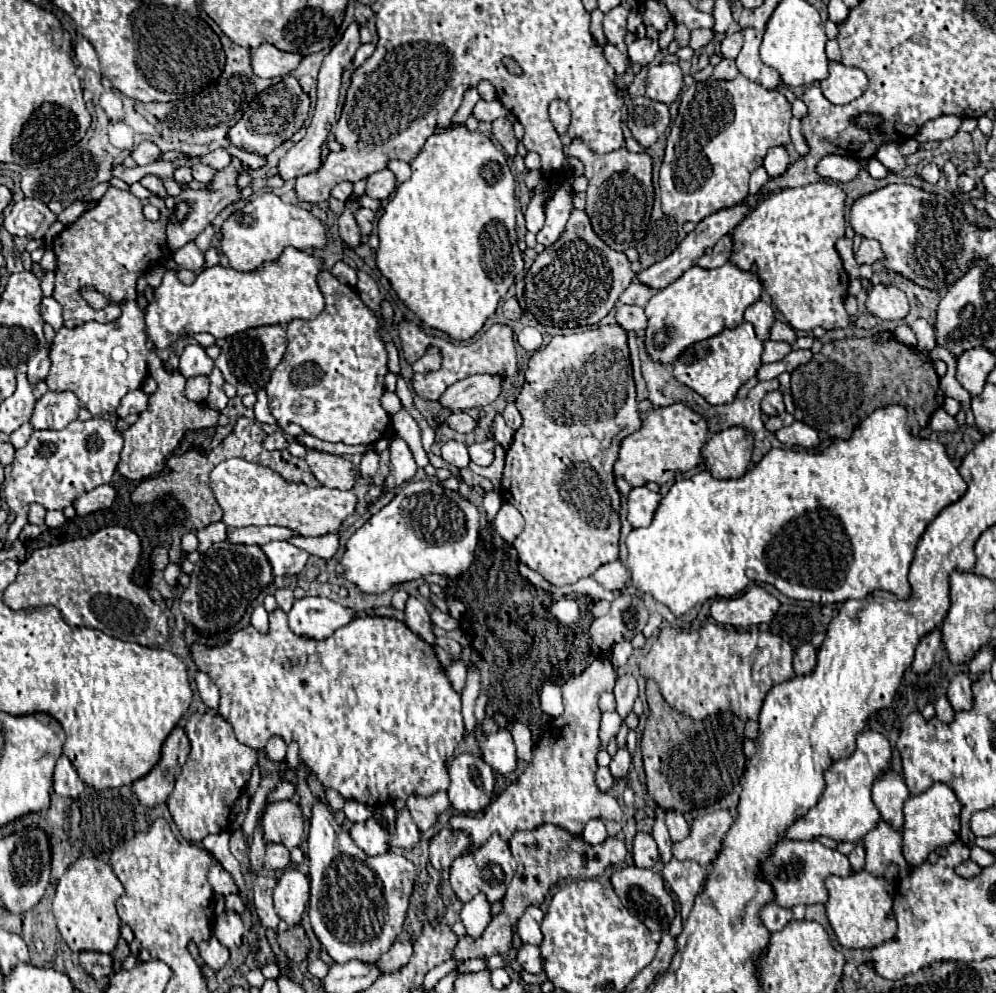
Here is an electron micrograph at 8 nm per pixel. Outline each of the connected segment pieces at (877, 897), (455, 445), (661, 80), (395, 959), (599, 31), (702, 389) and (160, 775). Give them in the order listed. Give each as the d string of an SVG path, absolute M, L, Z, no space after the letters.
M866 871L854 873L850 877L830 875L826 879L826 887L830 893L830 899L826 903L826 913L836 933L836 939L842 947L872 949L894 937L896 921L888 917L888 913L892 911L892 897L882 877L874 877Z
M448 441L442 445L442 455L440 455L446 463L458 467L458 469L466 469L470 463L468 457L468 447L460 441Z
M660 63L650 67L646 79L646 97L670 105L682 91L682 71L676 63Z
M406 941L406 943L394 943L374 965L376 969L384 975L384 973L392 973L396 969L400 969L402 965L406 965L406 961L410 959L412 955L412 943Z
M594 9L592 13L590 13L591 21L590 21L590 33L592 33L592 37L594 37L594 41L600 45L600 47L604 47L606 45L606 37L604 37L602 22L604 18L604 13L600 11L600 9Z
M742 323L734 329L724 329L714 337L708 337L704 341L694 343L688 347L674 363L672 363L672 375L676 381L684 383L698 395L702 395L710 405L726 405L732 403L738 389L756 375L762 355L762 341L758 341L754 327L750 323Z
M176 725L172 733L166 737L160 761L154 765L154 769L132 783L134 793L138 793L138 799L146 807L156 807L160 803L166 803L168 795L174 789L176 775L180 775L180 769L188 759L188 753L190 753L190 739L186 737L184 729Z

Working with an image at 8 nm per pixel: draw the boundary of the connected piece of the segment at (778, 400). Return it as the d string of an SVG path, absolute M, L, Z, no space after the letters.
M770 391L766 393L766 397L762 399L762 413L768 417L780 415L784 411L784 403L782 403L782 393L780 391Z

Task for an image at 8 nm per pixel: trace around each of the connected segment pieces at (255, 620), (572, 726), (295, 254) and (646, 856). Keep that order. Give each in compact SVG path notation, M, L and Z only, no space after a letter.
M258 605L254 611L252 611L252 619L250 619L250 623L260 631L260 633L268 633L268 613L266 613L266 609L262 607L262 605Z
M596 659L588 669L584 669L578 677L570 677L570 681L564 683L562 695L566 699L566 711L562 717L552 721L552 727L544 733L544 737L538 741L534 749L534 759L528 765L528 769L520 775L516 783L506 787L504 795L498 795L486 809L484 813L478 815L452 815L450 825L454 829L470 833L472 845L482 845L488 841L494 833L498 833L504 841L510 841L512 833L516 829L534 829L546 821L554 821L556 825L562 825L564 829L570 829L570 833L580 833L584 825L590 819L608 819L608 821L620 821L622 819L622 809L614 797L608 797L594 785L594 773L598 771L596 765L596 755L600 751L600 737L598 737L598 727L600 727L600 709L598 709L598 697L604 691L612 691L614 687L616 673L610 665L608 659Z
M286 247L278 261L266 263L252 273L216 265L198 273L192 285L180 283L176 271L166 269L162 285L154 291L156 301L146 309L148 337L158 349L164 349L182 335L212 333L218 339L250 327L288 325L294 319L316 319L324 309L324 297L316 283L322 263L324 261L312 253Z
M638 833L638 835L634 837L632 855L634 855L636 867L652 869L652 867L658 863L658 847L656 847L656 841L652 839L652 835L648 835L648 833Z

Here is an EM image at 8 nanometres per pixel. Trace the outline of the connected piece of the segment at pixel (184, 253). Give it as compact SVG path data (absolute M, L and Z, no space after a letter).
M190 241L175 252L174 259L179 268L194 271L194 273L198 273L204 265L204 253L196 247L194 241Z

